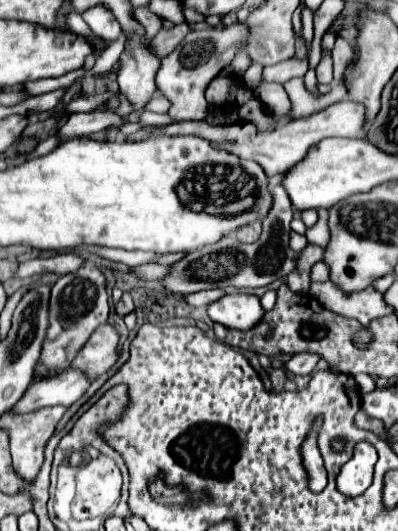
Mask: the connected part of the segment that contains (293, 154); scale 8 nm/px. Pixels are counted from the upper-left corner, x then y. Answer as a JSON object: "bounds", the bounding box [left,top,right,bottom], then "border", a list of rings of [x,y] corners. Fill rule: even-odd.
{"bounds":[213,101,369,177],"border":[[[339,101],[339,103],[329,105],[309,117],[289,121],[287,125],[281,125],[271,133],[257,133],[255,145],[245,145],[245,147],[227,147],[227,145],[217,145],[217,143],[213,143],[213,145],[227,149],[227,151],[239,155],[241,159],[257,161],[271,177],[271,175],[285,173],[291,167],[295,167],[295,163],[305,159],[305,155],[309,153],[311,147],[315,147],[319,141],[323,141],[327,137],[367,139],[367,133],[369,133],[369,127],[367,127],[367,119],[365,119],[365,107],[361,103],[353,103],[353,101]]]}

